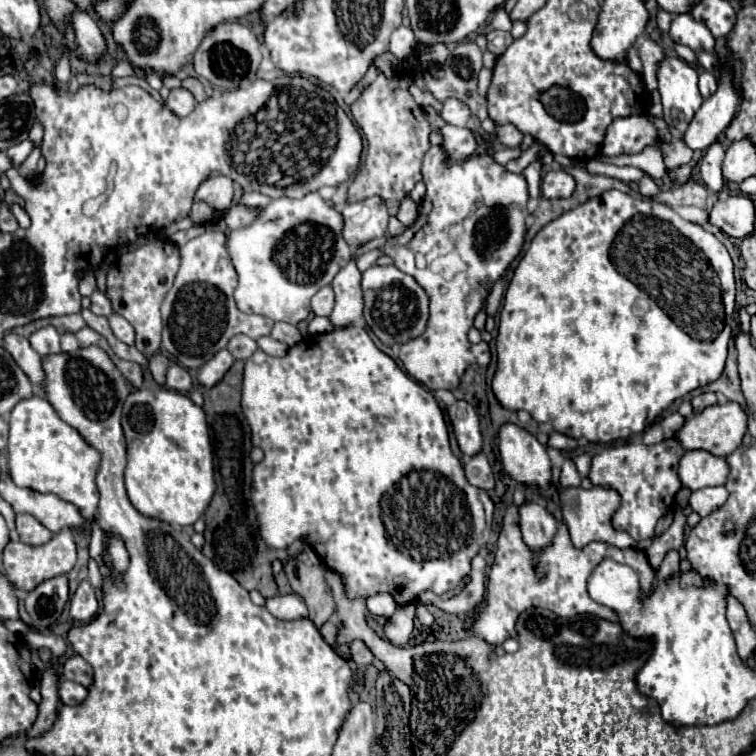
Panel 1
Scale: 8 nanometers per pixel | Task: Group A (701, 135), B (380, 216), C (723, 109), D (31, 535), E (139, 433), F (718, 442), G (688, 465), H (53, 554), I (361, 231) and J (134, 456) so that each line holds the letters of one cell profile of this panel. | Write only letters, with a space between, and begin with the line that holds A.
A C
B I
D
E J
F
G
H

